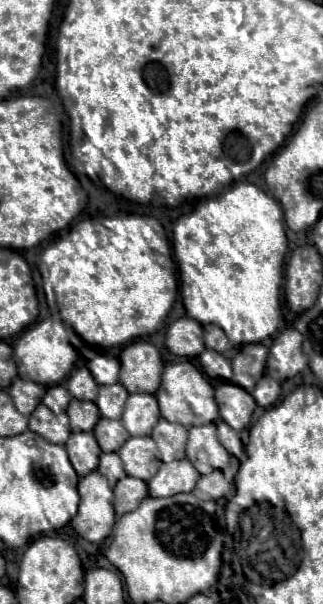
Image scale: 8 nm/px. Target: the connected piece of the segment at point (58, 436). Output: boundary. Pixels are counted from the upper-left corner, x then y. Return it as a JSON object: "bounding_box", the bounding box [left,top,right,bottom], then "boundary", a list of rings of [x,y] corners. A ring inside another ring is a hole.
{"bounding_box":[29,404,69,444],"boundary":[[[39,404],[29,418],[29,430],[53,444],[63,444],[69,438],[69,418],[65,412],[53,414],[45,404]]]}

